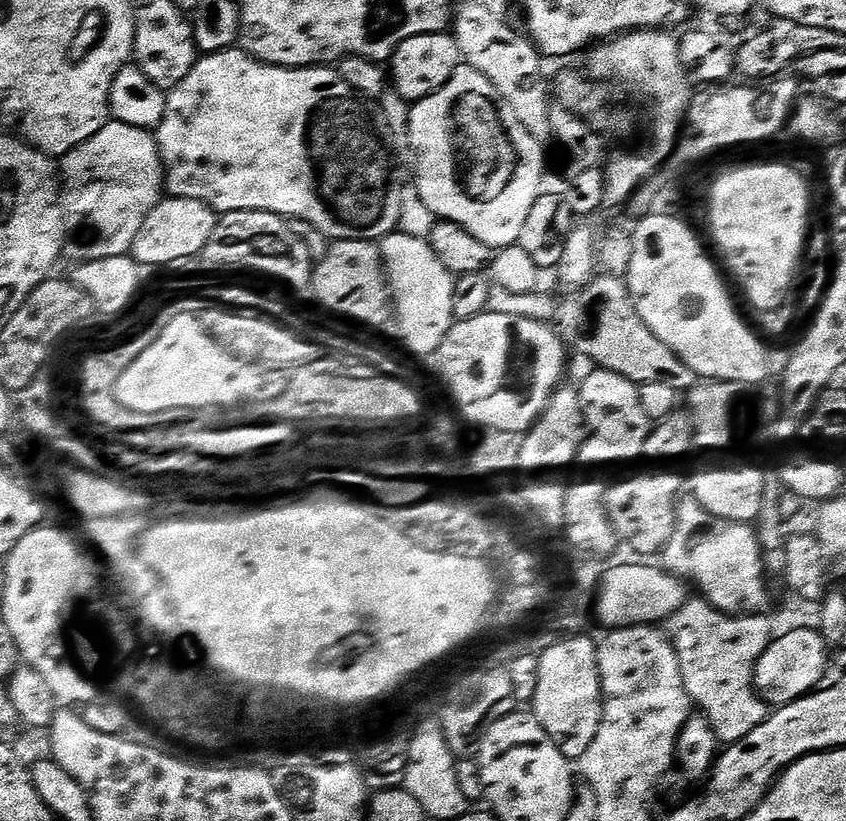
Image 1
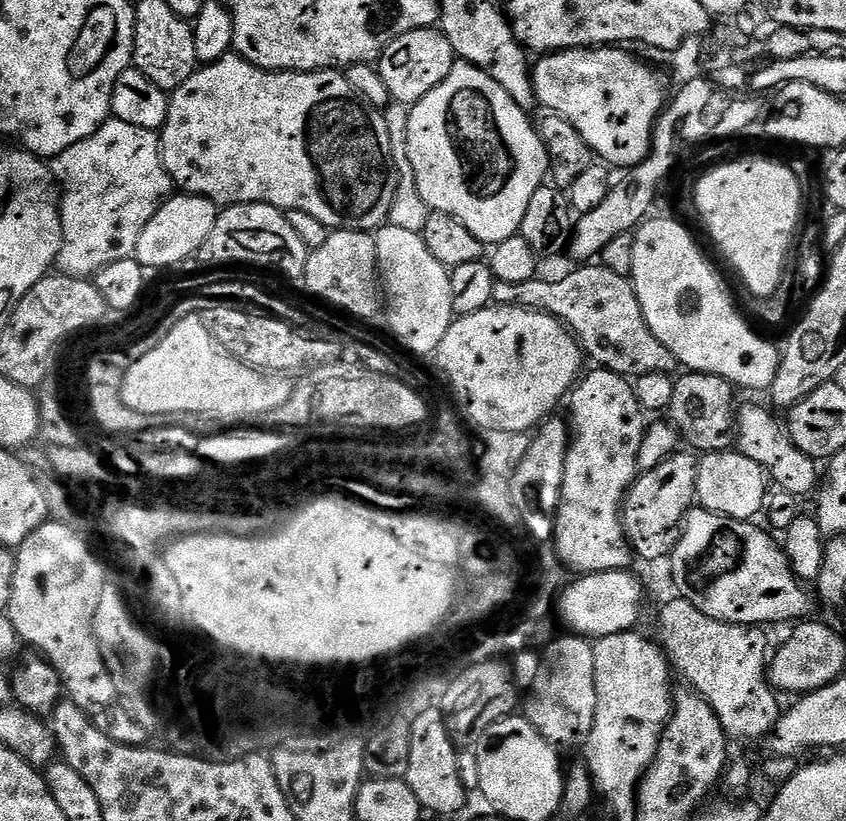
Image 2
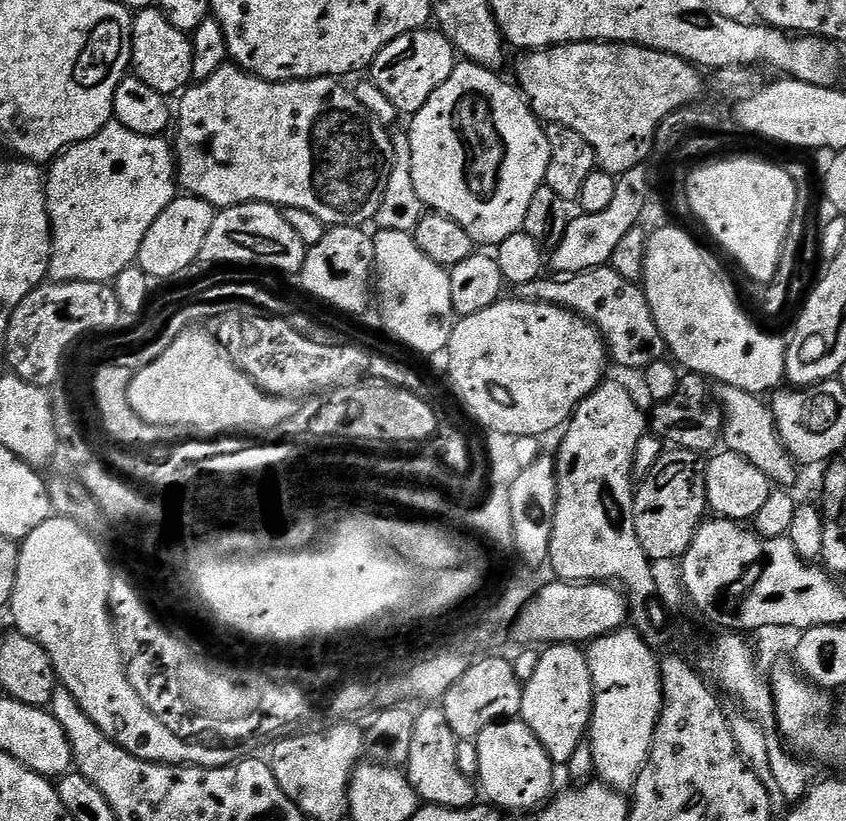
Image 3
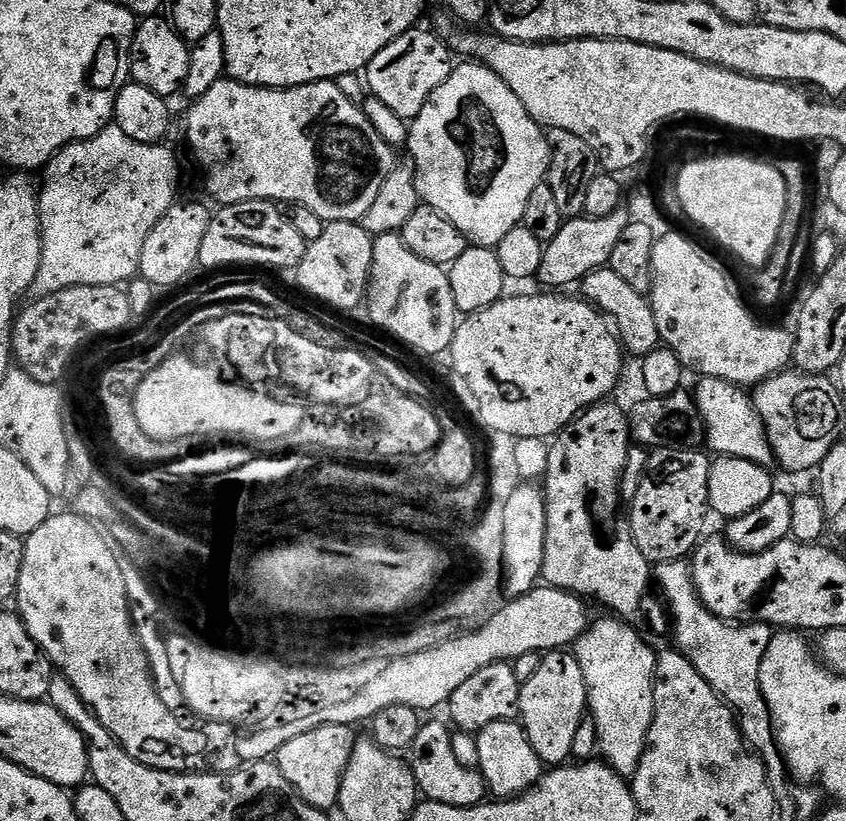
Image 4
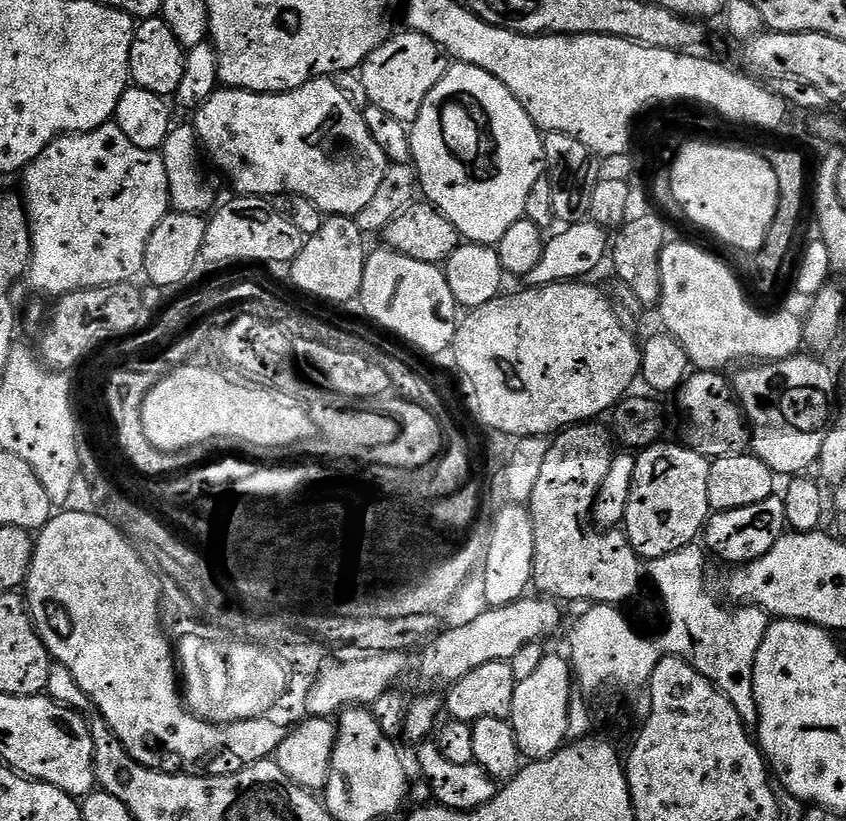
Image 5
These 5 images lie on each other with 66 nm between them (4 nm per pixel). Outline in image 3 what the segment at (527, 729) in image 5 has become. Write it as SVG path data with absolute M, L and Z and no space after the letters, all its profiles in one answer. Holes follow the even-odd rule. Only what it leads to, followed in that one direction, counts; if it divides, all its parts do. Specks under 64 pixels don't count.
M550 644L540 652L538 667L530 679L523 681L524 693L519 719L532 731L534 738L542 742L546 754L553 765L568 764L576 756L580 743L585 743L592 727L592 703L594 702L594 686L590 678L587 651L579 644Z

